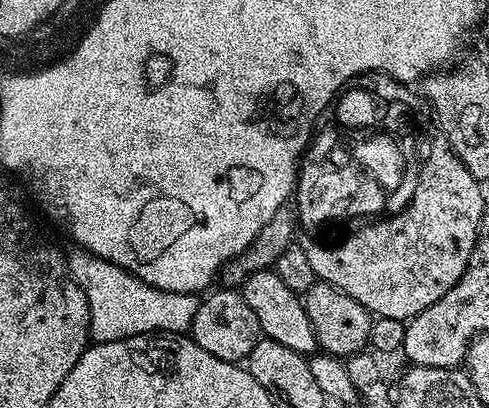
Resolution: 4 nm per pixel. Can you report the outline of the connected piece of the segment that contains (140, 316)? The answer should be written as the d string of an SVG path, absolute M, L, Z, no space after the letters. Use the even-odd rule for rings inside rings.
M80 248L74 251L68 253L67 265L89 302L89 332L94 341L103 343L141 335L183 334L190 329L201 303L194 293L165 291L149 286L116 264Z

